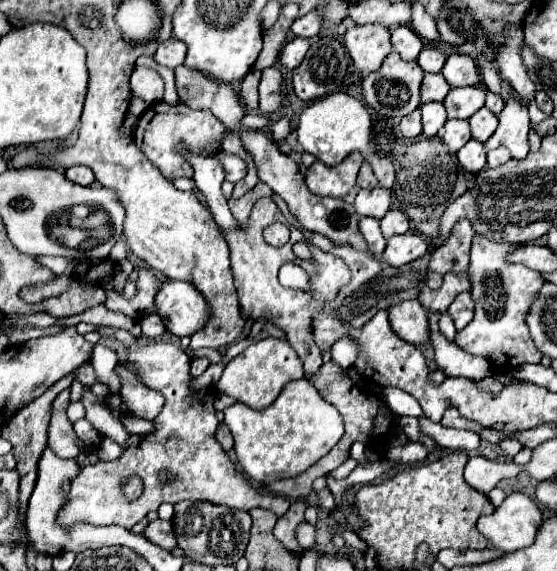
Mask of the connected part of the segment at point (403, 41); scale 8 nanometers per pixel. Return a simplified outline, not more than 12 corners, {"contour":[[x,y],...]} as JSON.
{"contour":[[410,26],[390,30],[390,42],[404,60],[416,60],[420,36]]}

